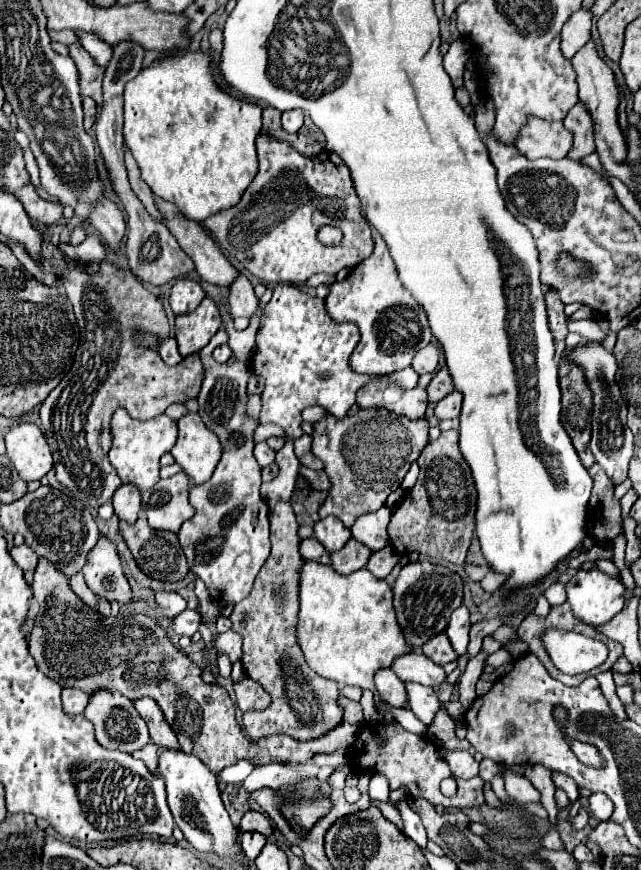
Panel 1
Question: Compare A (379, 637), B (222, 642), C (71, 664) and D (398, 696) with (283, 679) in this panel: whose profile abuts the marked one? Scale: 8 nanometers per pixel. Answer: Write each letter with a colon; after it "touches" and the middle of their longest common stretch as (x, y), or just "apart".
A: touches (298, 639)
B: touches (242, 641)
C: touches (298, 739)
D: apart

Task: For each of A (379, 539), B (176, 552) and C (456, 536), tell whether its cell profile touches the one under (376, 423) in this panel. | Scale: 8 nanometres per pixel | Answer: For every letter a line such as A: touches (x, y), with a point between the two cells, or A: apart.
A: touches (366, 513)
B: apart
C: touches (422, 451)

